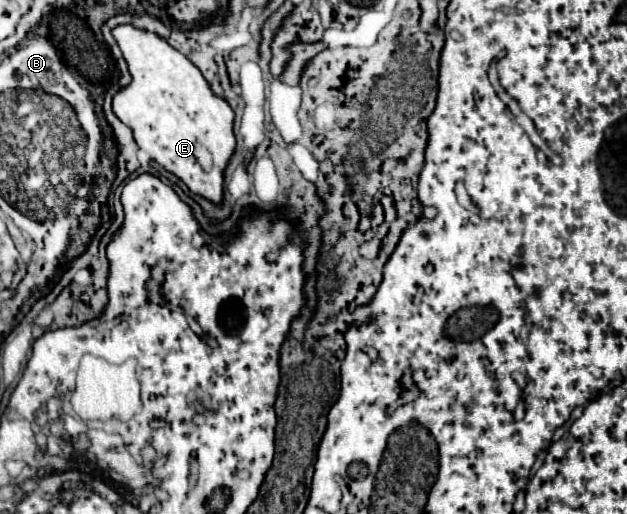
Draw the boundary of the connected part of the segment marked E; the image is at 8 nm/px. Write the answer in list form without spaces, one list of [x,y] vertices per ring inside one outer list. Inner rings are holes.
[[[129,24],[117,26],[113,36],[133,76],[131,84],[113,96],[115,116],[133,128],[135,142],[151,160],[181,178],[193,194],[199,194],[213,204],[221,204],[223,172],[237,148],[233,108],[227,100],[215,96],[201,70],[189,58],[169,46],[163,38]],[[177,100],[185,106],[185,114],[179,114]]]

